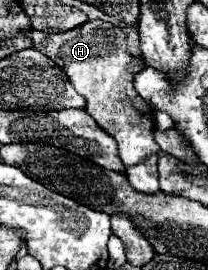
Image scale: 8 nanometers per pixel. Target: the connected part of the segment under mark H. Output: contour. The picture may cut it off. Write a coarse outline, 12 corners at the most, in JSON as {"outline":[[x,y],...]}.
{"outline":[[30,29],[118,141],[126,167],[160,153],[122,29]]}

